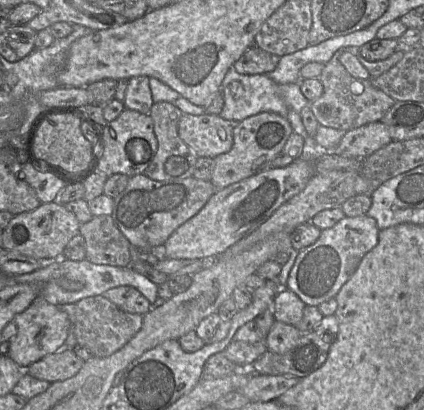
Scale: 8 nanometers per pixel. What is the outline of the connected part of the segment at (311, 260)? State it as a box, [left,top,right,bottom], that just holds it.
[285,215,380,306]

